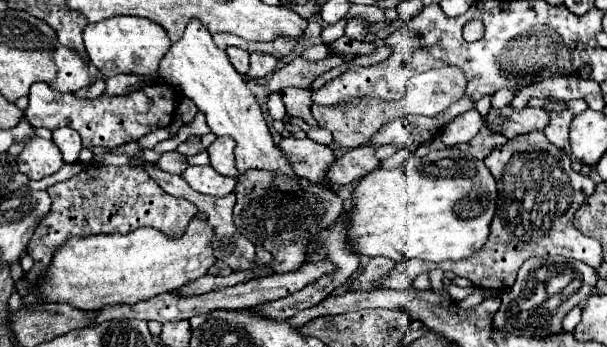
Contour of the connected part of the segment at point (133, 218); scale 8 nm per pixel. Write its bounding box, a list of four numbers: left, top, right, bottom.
[26,165,198,279]

